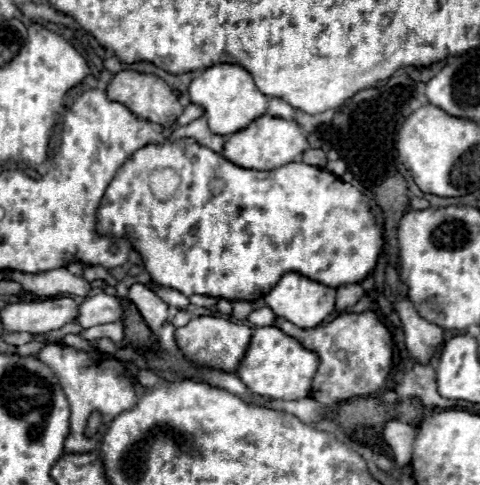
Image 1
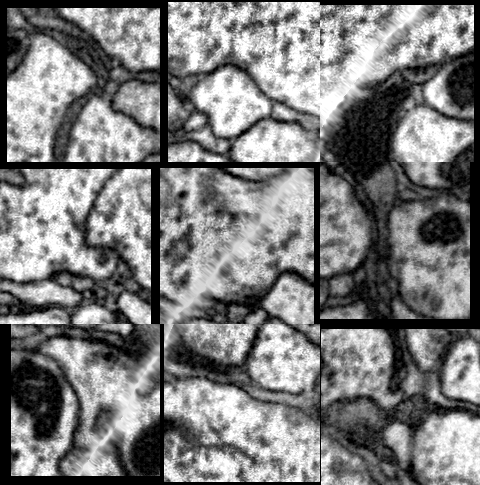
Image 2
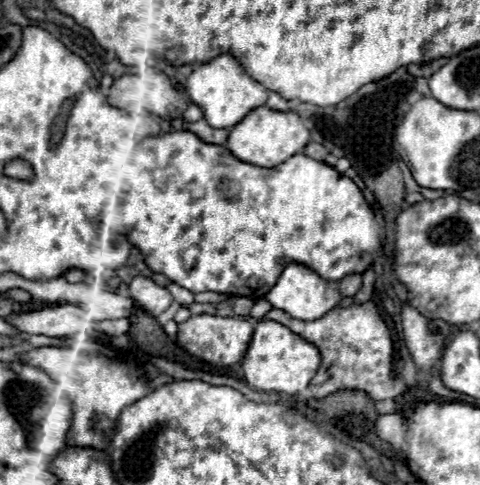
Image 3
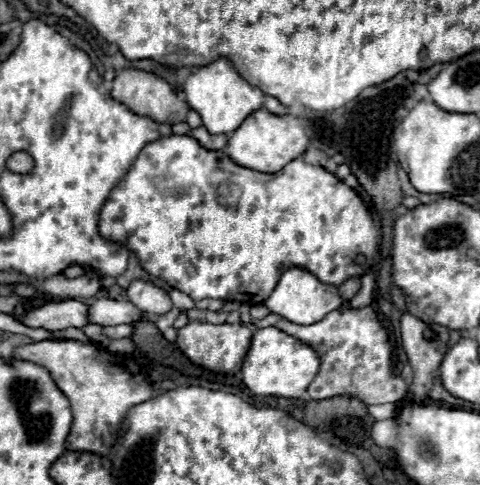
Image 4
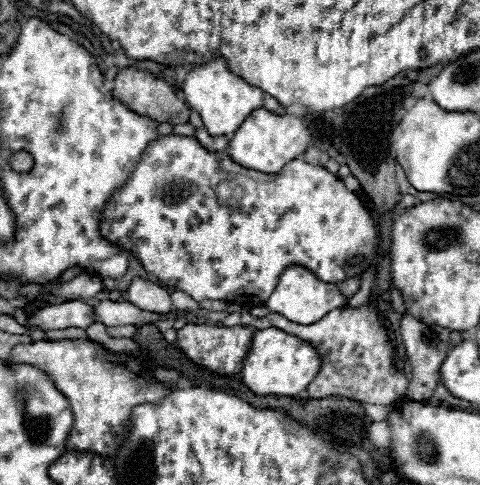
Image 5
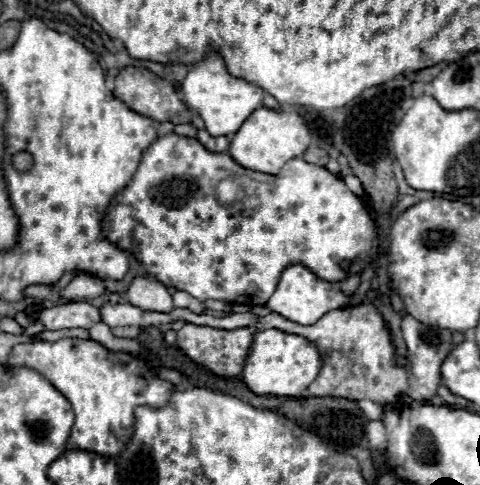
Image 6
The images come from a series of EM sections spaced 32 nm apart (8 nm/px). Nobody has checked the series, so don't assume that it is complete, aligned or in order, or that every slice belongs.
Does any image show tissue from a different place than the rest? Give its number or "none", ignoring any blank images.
none

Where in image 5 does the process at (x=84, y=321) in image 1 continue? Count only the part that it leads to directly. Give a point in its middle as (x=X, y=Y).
(x=111, y=314)

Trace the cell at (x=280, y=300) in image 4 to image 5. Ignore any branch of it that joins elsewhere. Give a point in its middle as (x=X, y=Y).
(x=301, y=297)

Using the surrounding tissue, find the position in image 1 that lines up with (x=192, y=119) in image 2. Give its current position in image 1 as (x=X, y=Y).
(x=187, y=115)

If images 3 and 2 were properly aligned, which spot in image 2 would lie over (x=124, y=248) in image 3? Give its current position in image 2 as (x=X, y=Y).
(x=111, y=262)

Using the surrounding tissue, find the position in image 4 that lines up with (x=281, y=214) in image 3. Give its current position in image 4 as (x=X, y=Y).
(x=280, y=219)

